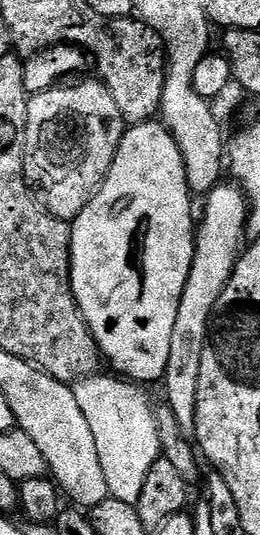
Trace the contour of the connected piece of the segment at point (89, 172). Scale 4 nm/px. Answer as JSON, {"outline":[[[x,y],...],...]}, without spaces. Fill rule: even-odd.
{"outline":[[[88,80],[58,86],[28,99],[24,177],[42,195],[48,213],[67,223],[78,217],[100,190],[126,129],[112,91],[103,81],[84,81]]]}

